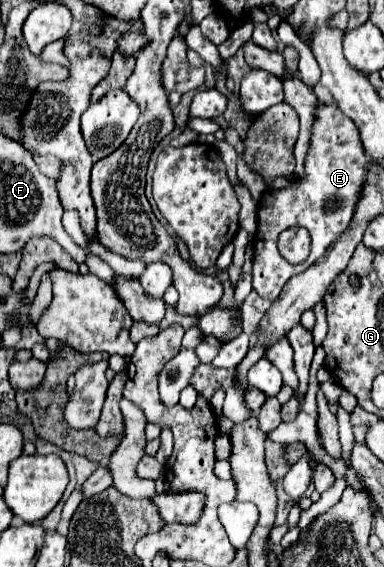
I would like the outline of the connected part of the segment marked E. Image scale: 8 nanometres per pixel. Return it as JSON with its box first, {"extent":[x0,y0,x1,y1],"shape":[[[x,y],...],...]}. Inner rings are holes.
{"extent":[252,103,368,301],"shape":[[[320,103],[316,111],[316,121],[312,127],[310,151],[306,157],[306,177],[288,185],[286,189],[268,189],[258,205],[258,231],[254,235],[254,269],[252,269],[252,285],[260,297],[274,301],[280,295],[282,287],[292,275],[300,274],[310,265],[314,265],[330,243],[348,227],[354,205],[358,201],[358,193],[364,181],[368,161],[364,157],[364,147],[360,145],[360,133],[356,133],[356,125],[336,109],[336,105]],[[294,225],[308,227],[312,237],[312,249],[304,263],[290,265],[282,259],[276,241],[278,235]]]}

